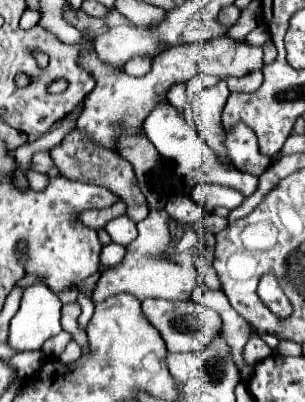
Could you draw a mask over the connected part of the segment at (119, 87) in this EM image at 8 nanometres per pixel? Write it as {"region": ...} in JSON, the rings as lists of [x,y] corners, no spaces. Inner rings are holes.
{"region":[[[224,35],[224,39],[210,39],[208,43],[184,43],[180,47],[172,47],[156,55],[156,59],[152,61],[150,73],[142,77],[130,77],[124,71],[112,71],[112,67],[104,67],[104,63],[100,63],[94,49],[84,49],[78,57],[78,65],[84,67],[84,71],[88,71],[96,79],[96,87],[86,97],[84,111],[78,117],[76,125],[86,135],[90,135],[96,143],[108,149],[116,149],[114,147],[116,137],[122,131],[128,131],[128,133],[138,131],[144,119],[148,117],[148,113],[154,109],[154,105],[166,99],[166,91],[172,83],[180,83],[180,81],[186,83],[198,73],[218,75],[218,77],[222,75],[242,77],[254,69],[262,69],[262,49],[248,47],[244,39],[236,41],[230,35]],[[116,125],[122,125],[122,129],[118,129]]]}

